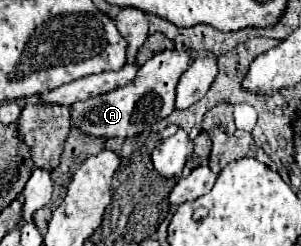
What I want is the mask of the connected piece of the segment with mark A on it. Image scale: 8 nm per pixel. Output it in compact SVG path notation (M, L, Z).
M165 50L139 66L137 76L113 92L77 102L71 106L71 122L87 136L95 138L131 138L151 128L155 122L167 118L175 108L175 86L187 70L191 58L187 52Z

